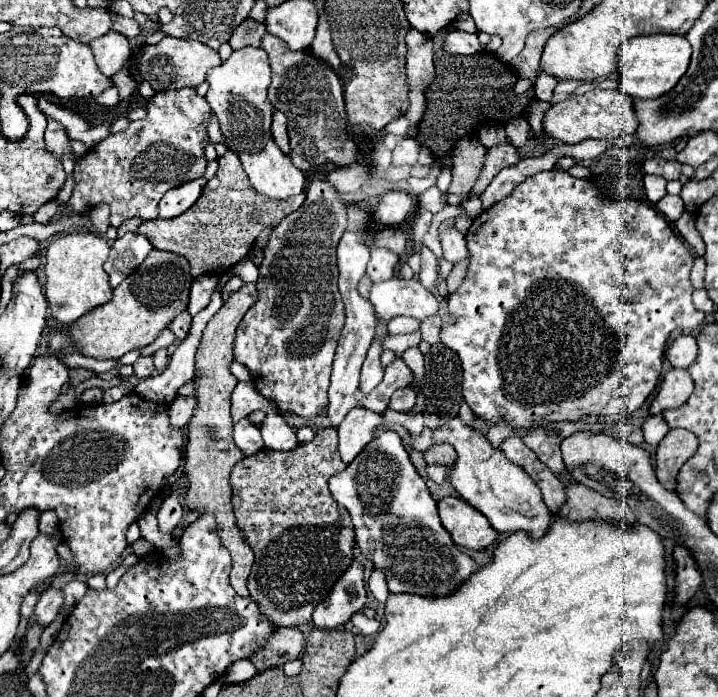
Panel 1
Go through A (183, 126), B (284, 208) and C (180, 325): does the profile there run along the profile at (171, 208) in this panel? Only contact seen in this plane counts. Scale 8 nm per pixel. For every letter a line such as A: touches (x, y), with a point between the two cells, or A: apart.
A: touches (174, 187)
B: touches (188, 209)
C: apart

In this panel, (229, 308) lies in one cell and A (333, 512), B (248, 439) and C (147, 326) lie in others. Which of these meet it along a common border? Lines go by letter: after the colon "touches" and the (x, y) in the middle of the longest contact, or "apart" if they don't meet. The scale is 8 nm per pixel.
A: touches (239, 527)
B: touches (235, 442)
C: apart

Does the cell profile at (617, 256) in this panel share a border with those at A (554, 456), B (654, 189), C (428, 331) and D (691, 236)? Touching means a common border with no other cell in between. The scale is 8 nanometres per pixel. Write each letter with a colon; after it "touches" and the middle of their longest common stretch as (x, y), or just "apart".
A: touches (549, 423)
B: touches (645, 194)
C: touches (439, 333)
D: touches (683, 239)

